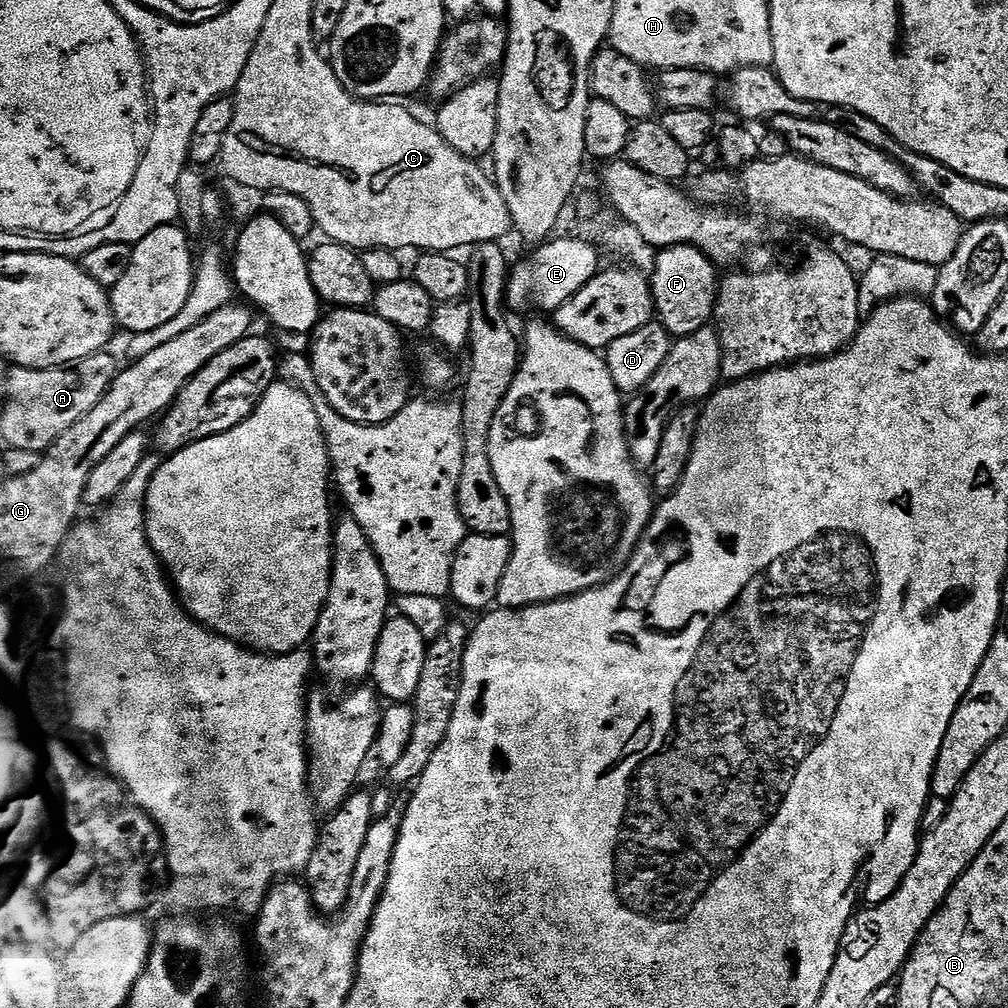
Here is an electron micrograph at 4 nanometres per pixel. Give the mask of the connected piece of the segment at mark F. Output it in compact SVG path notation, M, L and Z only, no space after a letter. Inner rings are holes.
M675 244L672 248L659 249L655 255L656 265L650 271L650 283L654 312L659 323L674 338L709 327L716 311L717 265L691 244Z

